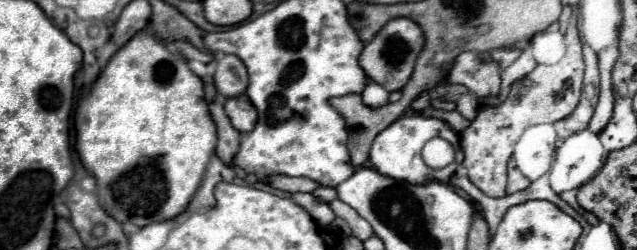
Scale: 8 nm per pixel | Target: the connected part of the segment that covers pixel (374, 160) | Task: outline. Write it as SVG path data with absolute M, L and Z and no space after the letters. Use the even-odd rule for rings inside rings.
M410 115L410 117L402 117L398 119L396 123L392 123L390 127L386 127L376 139L374 139L374 145L372 145L372 151L370 151L370 167L374 171L378 171L380 175L384 177L390 177L390 179L398 179L398 181L408 181L412 185L420 185L420 183L428 183L428 181L440 181L440 183L448 183L448 179L454 175L456 167L462 163L462 151L460 151L460 141L458 141L458 135L456 131L452 131L446 123L442 121L436 121L436 119L430 119L430 117L424 117L424 115ZM434 137L440 137L440 139L446 139L454 149L456 149L456 159L454 163L450 163L448 167L442 167L442 169L430 169L424 161L422 161L422 147L426 145L426 141L434 139Z

